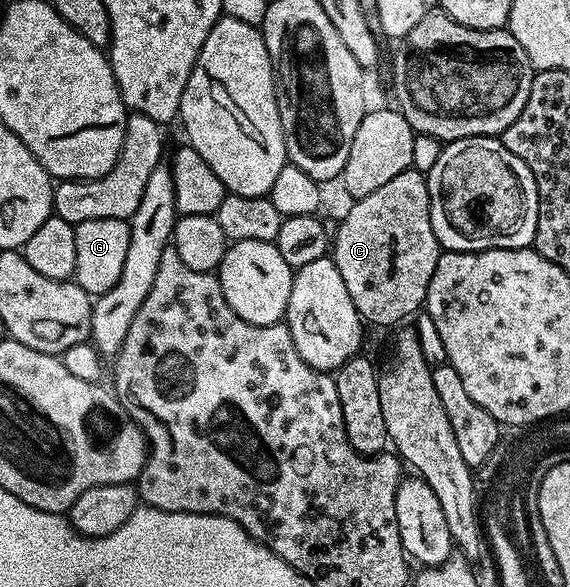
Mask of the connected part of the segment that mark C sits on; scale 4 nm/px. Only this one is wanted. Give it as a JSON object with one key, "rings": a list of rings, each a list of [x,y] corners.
{"rings":[[[414,169],[397,173],[377,193],[369,193],[369,197],[350,205],[347,216],[333,231],[337,273],[345,280],[345,289],[349,289],[360,319],[394,328],[399,325],[394,323],[409,318],[426,304],[429,281],[433,281],[433,269],[437,269],[441,254],[431,224],[426,174]]]}

